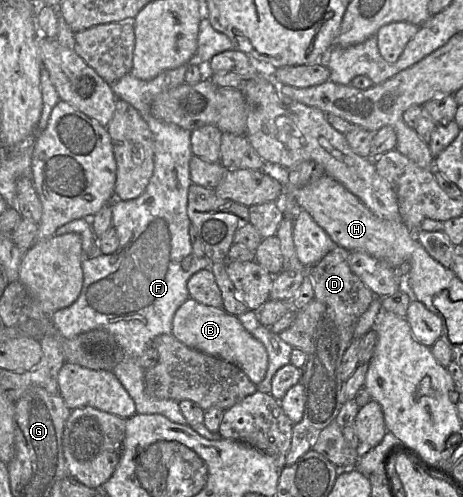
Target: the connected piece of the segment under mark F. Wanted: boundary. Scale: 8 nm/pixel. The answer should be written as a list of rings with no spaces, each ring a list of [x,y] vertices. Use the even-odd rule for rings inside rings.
[[[202,18],[199,24],[197,38],[197,50],[187,64],[178,68],[165,70],[151,80],[141,80],[134,77],[131,73],[124,75],[121,79],[111,85],[117,99],[124,100],[135,107],[143,119],[149,125],[154,137],[154,169],[144,192],[132,200],[116,199],[111,202],[112,224],[116,229],[119,246],[111,254],[100,254],[95,257],[85,257],[85,253],[90,249],[96,240],[96,236],[90,225],[84,218],[74,219],[59,228],[55,234],[62,235],[74,232],[82,239],[82,249],[84,258],[82,260],[83,286],[79,297],[70,306],[59,309],[51,315],[54,325],[60,334],[65,338],[75,336],[93,330],[103,329],[111,334],[124,351],[124,358],[112,370],[114,375],[120,380],[131,398],[135,402],[137,414],[161,414],[174,423],[188,425],[183,416],[179,402],[172,399],[156,399],[150,396],[145,389],[143,369],[139,364],[139,358],[151,346],[152,340],[161,334],[171,334],[172,321],[175,312],[189,298],[187,282],[192,275],[200,270],[210,267],[211,262],[204,257],[197,257],[193,251],[189,238],[189,228],[191,221],[187,214],[188,189],[192,184],[190,179],[190,159],[193,156],[191,149],[191,131],[180,128],[174,124],[167,124],[156,120],[150,114],[150,104],[158,94],[183,84],[185,72],[188,66],[197,65],[210,59],[221,52],[233,49],[230,39],[213,29],[207,18]],[[184,258],[191,259],[187,270],[183,269],[181,262]]]

